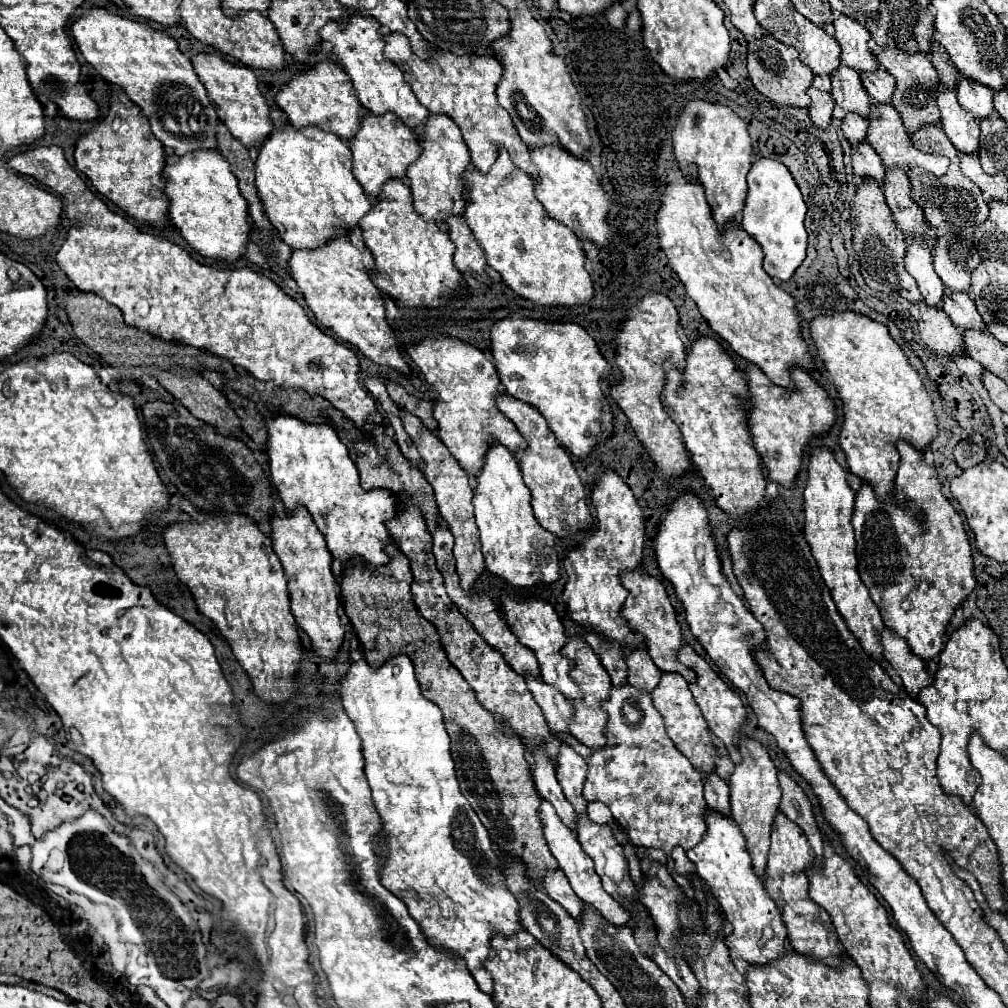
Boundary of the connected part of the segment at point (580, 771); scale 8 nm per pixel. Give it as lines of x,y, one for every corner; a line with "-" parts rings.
566,742
560,744
558,758
556,758
556,778
564,790
564,796
574,806
576,814
586,810
586,800
582,798
582,784
586,780
586,762
574,748

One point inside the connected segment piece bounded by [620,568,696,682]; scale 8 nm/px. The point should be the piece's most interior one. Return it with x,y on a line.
648,610

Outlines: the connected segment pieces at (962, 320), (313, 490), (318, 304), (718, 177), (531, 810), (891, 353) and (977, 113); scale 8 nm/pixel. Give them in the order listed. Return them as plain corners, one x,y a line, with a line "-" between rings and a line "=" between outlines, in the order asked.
946,290
942,310
950,316
958,330
986,330
986,324
982,322
982,316
978,314
974,300
968,294
=
276,414
272,418
264,418
266,424
266,456
270,462
272,482
280,492
280,498
288,510
302,504
312,514
318,530
324,534
328,550
342,564
350,558
362,556
370,564
386,564
388,554
384,554
386,542
394,542
384,526
386,520
394,518
394,494
390,490
364,490
360,486
360,474
350,460
346,446
340,442
338,432
330,422
322,422
322,426
310,426
310,422
298,422
298,418
290,418
288,414
=
338,230
334,238
314,250
292,250
288,268
308,308
322,326
330,328
344,342
356,346
376,364
392,366
404,374
410,374
406,358
380,358
388,350
398,352
398,338
386,320
382,294
368,276
368,270
374,268
374,258
368,248
360,250
350,242
350,234
346,230
=
692,98
678,112
672,144
674,156
682,168
686,168
690,162
698,166
698,180
706,190
706,198
718,226
722,228
726,222
734,220
744,208
744,198
748,192
746,174
754,160
746,122
724,104
710,104
706,100
=
388,544
386,552
390,554
390,564
374,568
366,560
356,558
352,564
344,566
340,578
344,610
360,638
366,660
372,666
378,666
388,660
390,654
408,654
412,658
422,694
444,714
446,732
452,740
450,746
456,762
456,776
464,798
470,802
498,848
524,860
528,874
540,880
546,870
558,868
558,862
552,858
542,834
538,818
540,796
530,776
526,744
506,726
504,720
496,718
476,702
476,696
460,670
446,658
436,626
422,618
412,602
408,558
394,544
=
842,310
814,318
810,322
810,336
818,358
824,362
826,376
836,386
844,404
840,448
846,454
846,462
856,476
874,484
878,498
886,500
892,492
900,460
894,446
896,440
902,438
924,450
938,432
932,398
882,322
874,322
854,310
=
962,76
958,78
958,102
976,120
994,114
994,92
988,86
982,86

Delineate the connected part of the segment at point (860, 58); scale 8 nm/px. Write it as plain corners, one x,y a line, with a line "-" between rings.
838,16
834,20
836,40
842,46
842,62
858,72
872,72
878,68
878,60
870,52
870,32
856,20
848,16

